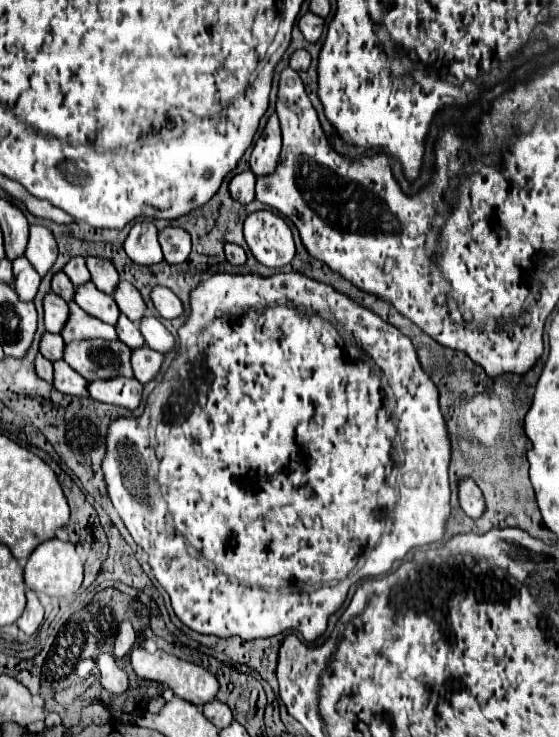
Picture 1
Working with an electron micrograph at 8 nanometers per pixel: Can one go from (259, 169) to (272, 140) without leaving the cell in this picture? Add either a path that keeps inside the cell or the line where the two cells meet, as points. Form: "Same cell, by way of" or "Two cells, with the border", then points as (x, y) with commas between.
Same cell, by way of (264, 157)

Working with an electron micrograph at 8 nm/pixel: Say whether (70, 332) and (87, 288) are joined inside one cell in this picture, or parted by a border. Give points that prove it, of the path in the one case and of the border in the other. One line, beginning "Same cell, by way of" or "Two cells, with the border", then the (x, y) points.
Two cells, with the border (73, 300), (88, 315), (114, 326)

